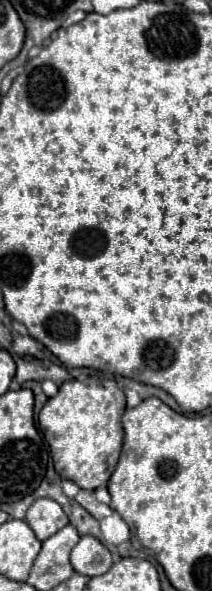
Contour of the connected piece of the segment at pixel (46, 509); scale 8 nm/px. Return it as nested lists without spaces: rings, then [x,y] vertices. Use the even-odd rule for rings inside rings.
[[[40,498],[28,508],[26,522],[34,530],[38,540],[46,540],[68,524],[68,516],[58,502],[50,498]]]

